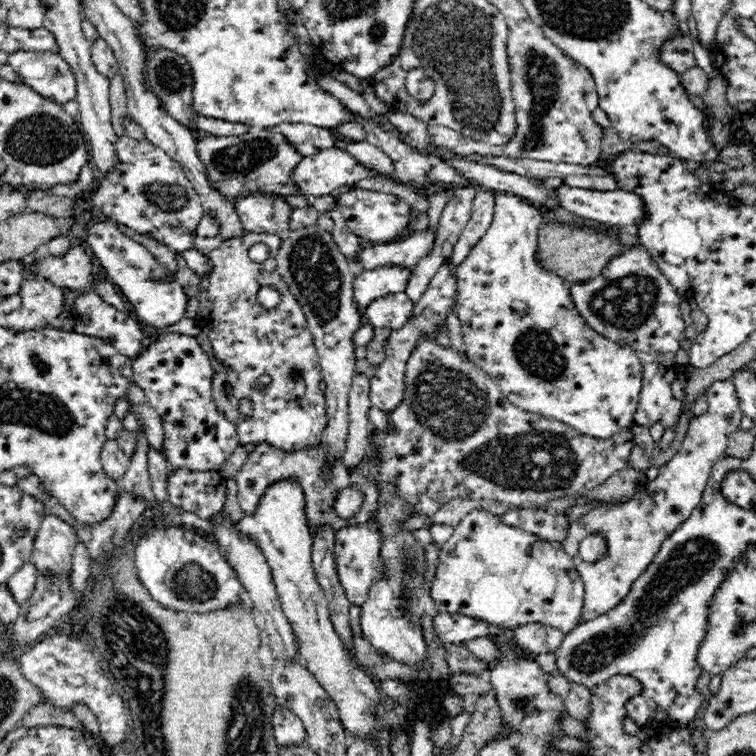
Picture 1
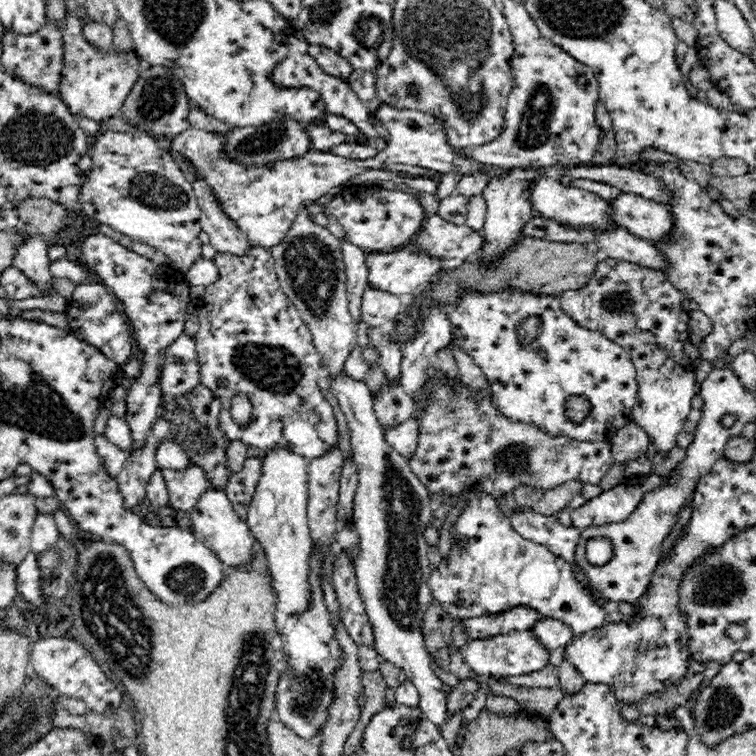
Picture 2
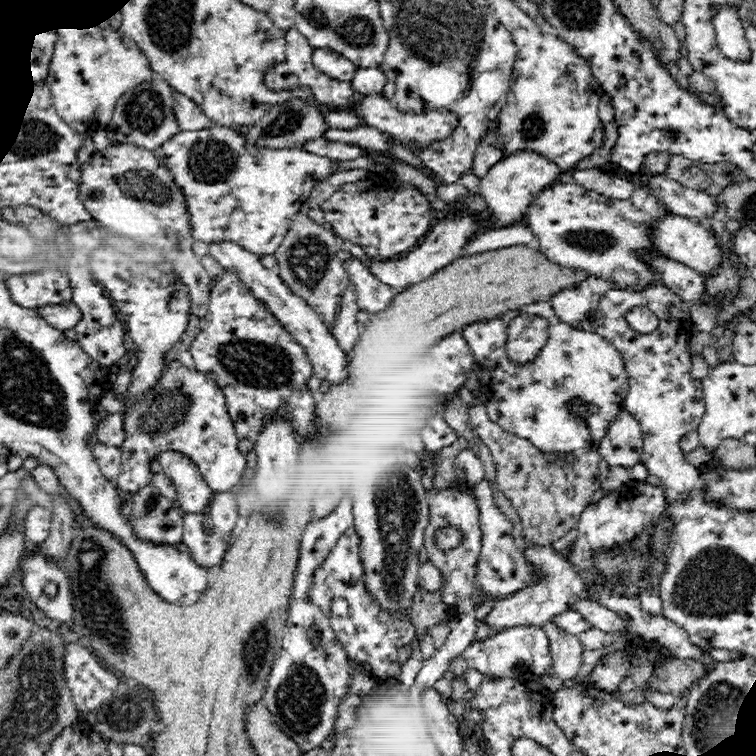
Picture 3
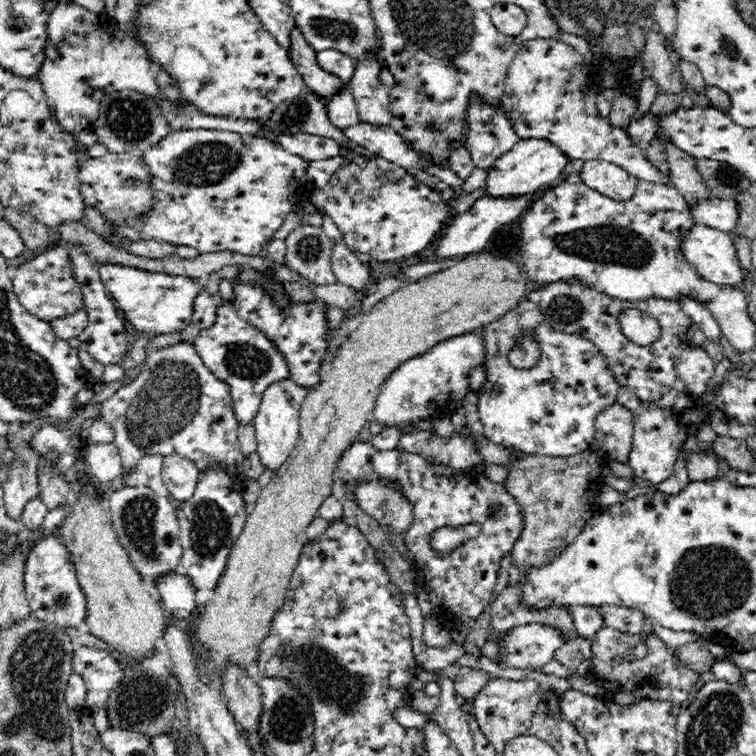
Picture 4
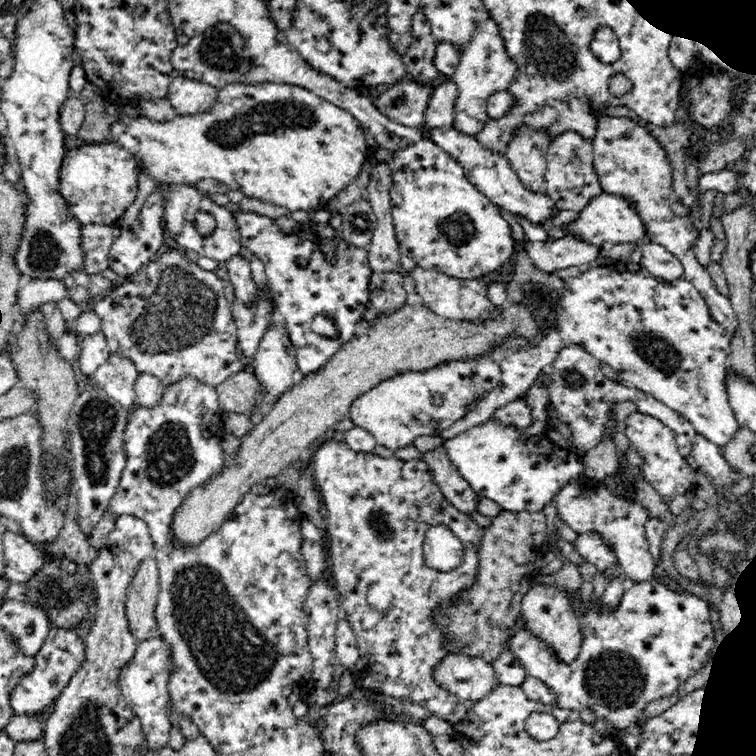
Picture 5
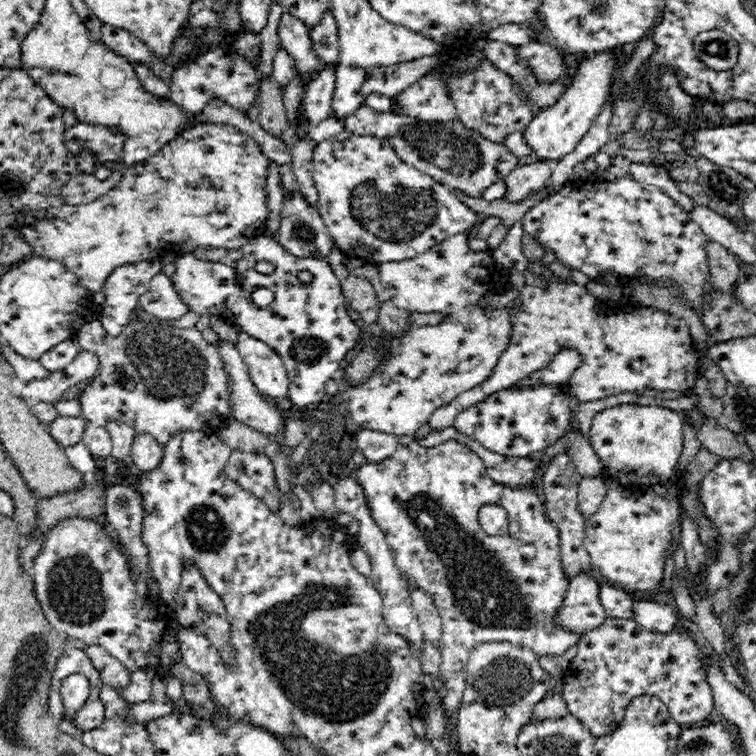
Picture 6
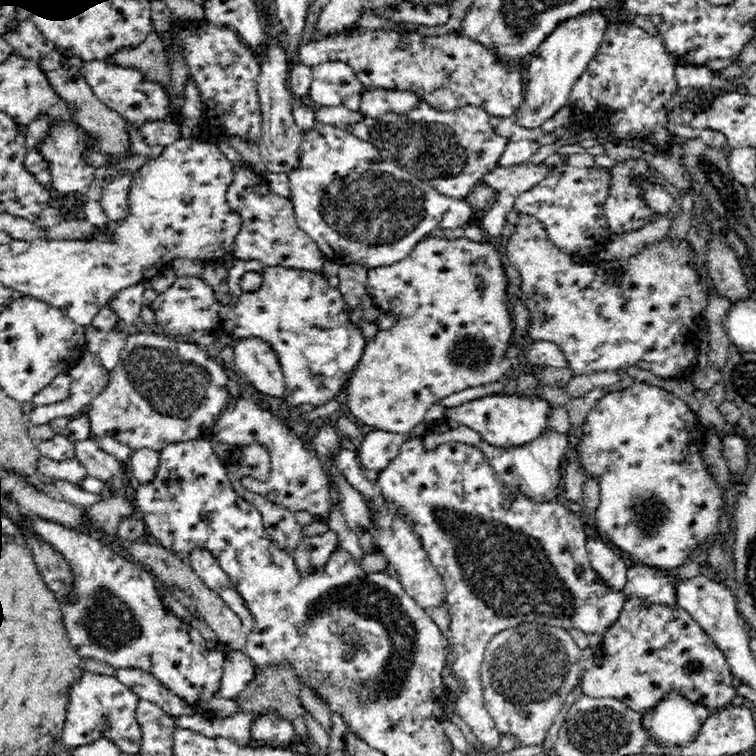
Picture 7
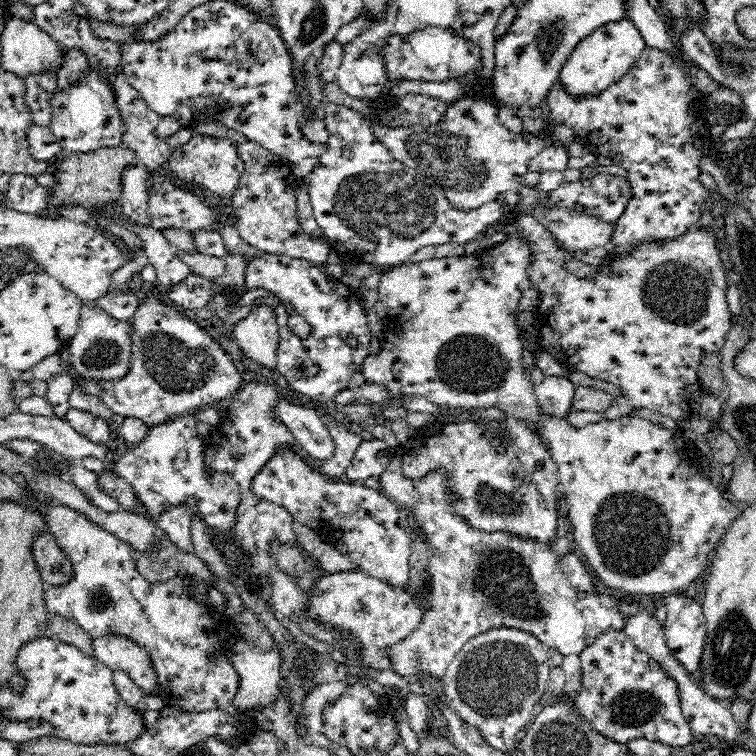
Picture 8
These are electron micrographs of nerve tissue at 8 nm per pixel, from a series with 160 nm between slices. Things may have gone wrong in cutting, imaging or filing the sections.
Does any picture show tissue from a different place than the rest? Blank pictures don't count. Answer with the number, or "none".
none

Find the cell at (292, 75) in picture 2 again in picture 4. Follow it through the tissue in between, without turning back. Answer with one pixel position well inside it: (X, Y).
(303, 56)

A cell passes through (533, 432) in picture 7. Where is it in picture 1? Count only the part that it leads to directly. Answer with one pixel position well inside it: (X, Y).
(519, 324)

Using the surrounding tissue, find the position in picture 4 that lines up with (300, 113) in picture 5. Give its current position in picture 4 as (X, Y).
(213, 157)

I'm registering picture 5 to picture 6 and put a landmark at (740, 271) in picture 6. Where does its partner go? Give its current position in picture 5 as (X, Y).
(755, 403)

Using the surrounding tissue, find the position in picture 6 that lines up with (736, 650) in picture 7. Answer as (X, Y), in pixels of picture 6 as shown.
(708, 683)

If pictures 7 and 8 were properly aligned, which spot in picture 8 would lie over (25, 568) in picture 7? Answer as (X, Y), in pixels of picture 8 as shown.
(8, 533)

